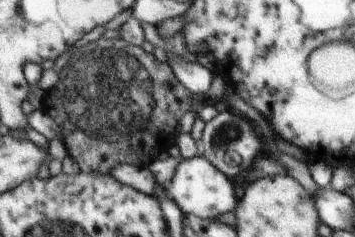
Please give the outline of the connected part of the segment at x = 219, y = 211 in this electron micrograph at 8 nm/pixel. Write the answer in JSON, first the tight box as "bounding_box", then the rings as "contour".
{"bounding_box":[164,155,252,219],"contour":[[[201,155],[192,158],[181,158],[176,166],[172,179],[164,186],[168,197],[177,205],[182,214],[192,214],[204,219],[217,219],[218,215],[224,215],[233,211],[236,207],[236,195],[234,195],[234,183],[236,180],[244,189],[248,183],[252,183],[251,175],[246,172],[242,177],[236,175],[228,179],[224,172],[220,173],[215,166]]]}

